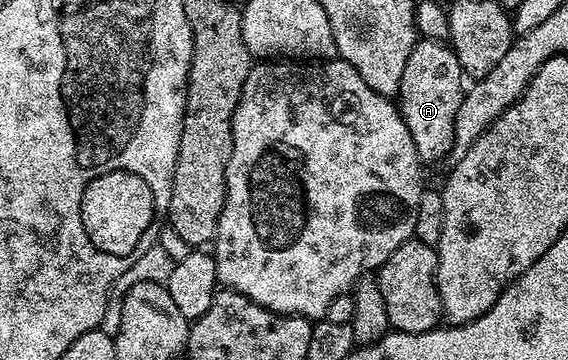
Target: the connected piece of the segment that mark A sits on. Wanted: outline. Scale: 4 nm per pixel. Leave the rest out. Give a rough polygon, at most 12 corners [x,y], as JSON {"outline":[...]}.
{"outline":[[419,38],[396,106],[423,164],[449,156],[464,76],[453,47]]}

